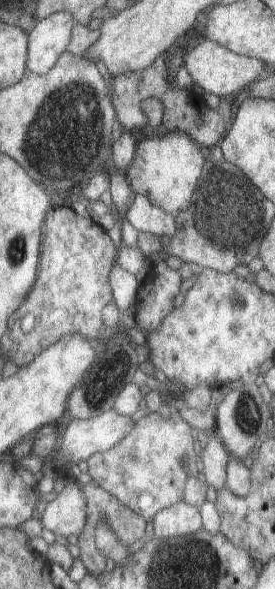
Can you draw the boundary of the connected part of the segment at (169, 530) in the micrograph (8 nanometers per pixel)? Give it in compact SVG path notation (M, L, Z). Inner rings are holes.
M185 499L169 509L163 509L155 517L155 533L159 537L183 537L199 533L205 527L205 517L199 507L187 503Z

